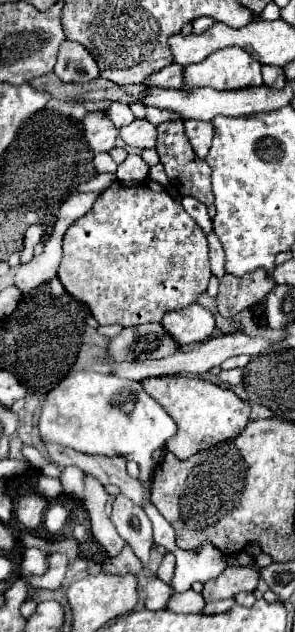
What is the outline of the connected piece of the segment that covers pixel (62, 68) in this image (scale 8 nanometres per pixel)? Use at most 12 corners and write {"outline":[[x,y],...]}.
{"outline":[[80,42],[60,46],[54,74],[64,82],[98,78],[98,64]]}

